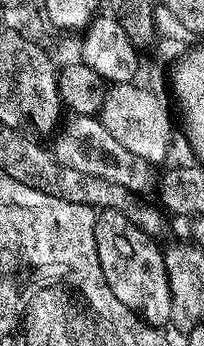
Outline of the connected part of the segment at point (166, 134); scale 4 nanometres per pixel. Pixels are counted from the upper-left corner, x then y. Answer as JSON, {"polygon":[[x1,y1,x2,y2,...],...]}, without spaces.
{"polygon":[[138,84,113,85,98,118,106,126,106,130,136,157,144,158,153,164,159,164,167,158,174,130,170,112,158,95,138,87]]}

